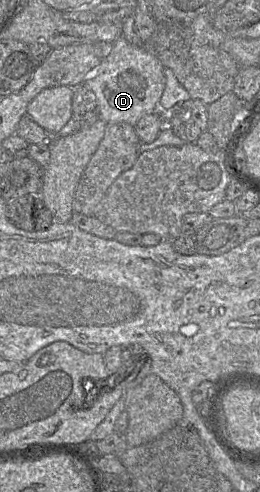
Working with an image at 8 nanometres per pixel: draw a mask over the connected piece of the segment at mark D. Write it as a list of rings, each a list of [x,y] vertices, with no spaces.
[[[121,36],[104,49],[99,67],[82,85],[94,93],[100,119],[106,124],[129,123],[135,126],[144,115],[159,111],[165,83],[164,66],[159,59]]]

